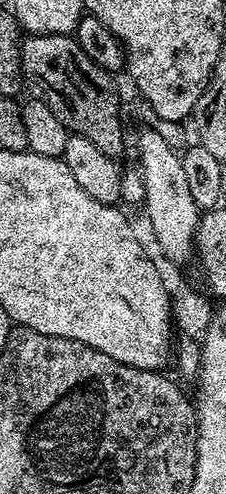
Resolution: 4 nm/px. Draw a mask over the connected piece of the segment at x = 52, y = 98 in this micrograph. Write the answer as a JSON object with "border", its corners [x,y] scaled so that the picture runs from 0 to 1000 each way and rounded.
{"border":[[[124,69],[88,85],[88,134],[111,156],[146,154],[177,168],[186,200],[257,231],[257,247],[301,259],[305,269],[376,275],[434,296],[473,316],[531,320],[549,308],[549,251],[531,245],[531,194],[513,188],[500,148],[473,146],[345,85],[314,73],[243,73],[239,69]]]}

